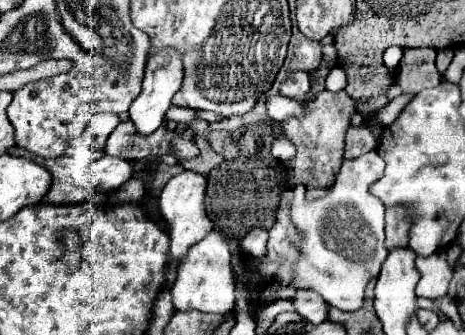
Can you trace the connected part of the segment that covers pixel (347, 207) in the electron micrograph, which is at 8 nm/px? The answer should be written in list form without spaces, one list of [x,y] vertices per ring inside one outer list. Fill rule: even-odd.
[[[370,151],[366,155],[360,155],[358,159],[344,159],[334,183],[318,199],[308,201],[304,195],[306,187],[294,187],[294,199],[290,203],[290,221],[302,235],[302,241],[298,249],[300,257],[294,263],[294,279],[290,287],[312,289],[320,293],[328,305],[338,307],[342,311],[356,311],[362,305],[366,283],[380,273],[380,265],[388,255],[388,249],[384,247],[384,203],[368,191],[370,185],[378,181],[382,173],[384,159],[378,151]]]

